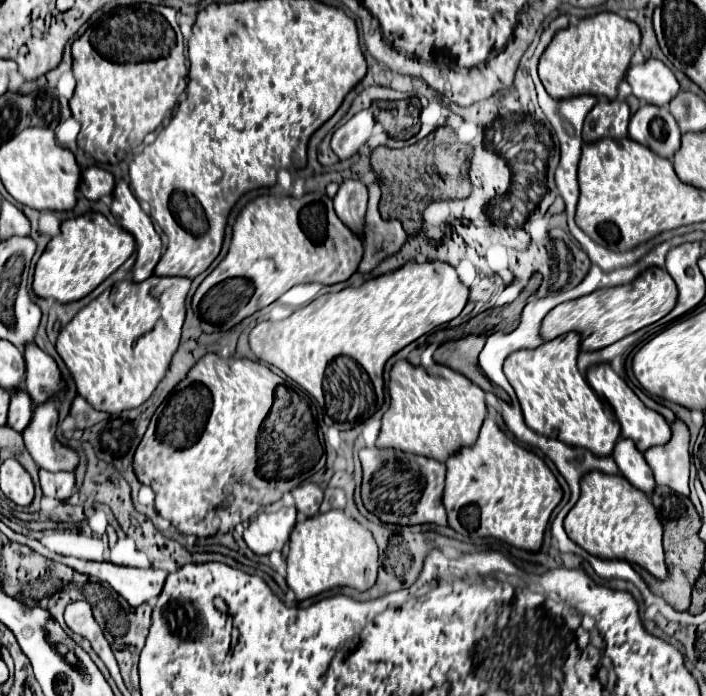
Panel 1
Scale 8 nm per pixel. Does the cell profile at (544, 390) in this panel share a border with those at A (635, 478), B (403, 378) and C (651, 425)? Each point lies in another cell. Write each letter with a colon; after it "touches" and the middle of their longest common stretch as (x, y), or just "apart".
A: touches (615, 445)
B: apart
C: touches (607, 402)

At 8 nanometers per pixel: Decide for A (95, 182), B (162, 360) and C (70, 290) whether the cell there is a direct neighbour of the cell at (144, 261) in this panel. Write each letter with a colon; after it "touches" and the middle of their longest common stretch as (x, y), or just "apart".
A: touches (113, 189)
B: touches (141, 281)
C: touches (129, 232)

